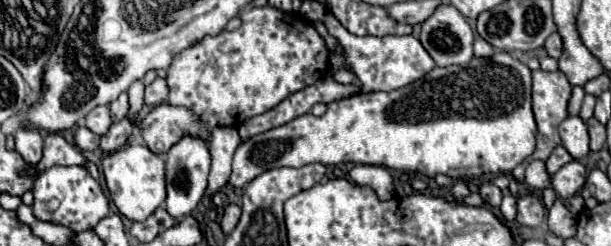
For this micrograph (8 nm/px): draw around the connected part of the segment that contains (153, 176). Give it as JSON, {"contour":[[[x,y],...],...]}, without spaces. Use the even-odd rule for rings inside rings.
{"contour":[[[124,145],[118,151],[110,153],[102,161],[102,171],[110,197],[118,211],[130,221],[144,221],[156,207],[166,201],[166,181],[164,181],[164,159],[148,147],[142,145]]]}

